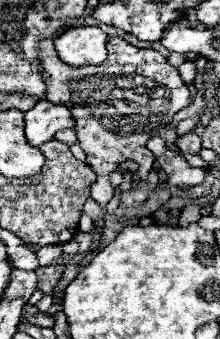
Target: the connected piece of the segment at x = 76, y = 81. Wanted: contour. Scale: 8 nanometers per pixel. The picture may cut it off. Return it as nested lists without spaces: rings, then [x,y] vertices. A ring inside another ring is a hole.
[[[54,37],[40,43],[40,69],[44,83],[48,85],[46,99],[56,105],[68,105],[74,121],[78,143],[88,157],[88,165],[96,173],[96,183],[90,189],[90,197],[100,203],[102,213],[96,221],[100,233],[94,237],[86,253],[100,249],[106,203],[114,195],[110,185],[110,173],[118,169],[122,161],[138,161],[140,179],[144,179],[154,167],[154,155],[146,149],[146,141],[154,135],[162,135],[172,123],[172,117],[190,103],[190,91],[184,85],[180,73],[154,49],[138,49],[126,43],[122,37],[114,37],[107,43],[108,59],[96,67],[68,67],[62,63],[54,49]]]

